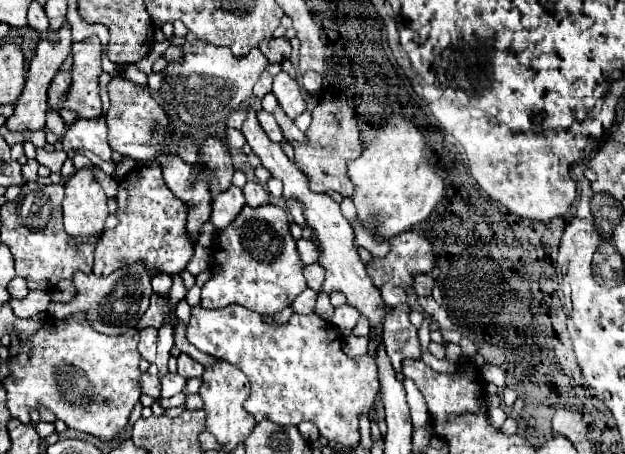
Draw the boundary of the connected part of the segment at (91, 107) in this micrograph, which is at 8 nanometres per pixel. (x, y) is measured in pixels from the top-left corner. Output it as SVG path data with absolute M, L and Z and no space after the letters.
M98 36L84 38L82 42L72 44L72 84L62 100L66 110L72 110L78 118L98 118L102 116L100 88L98 78L102 74L100 68L100 50L102 44Z

